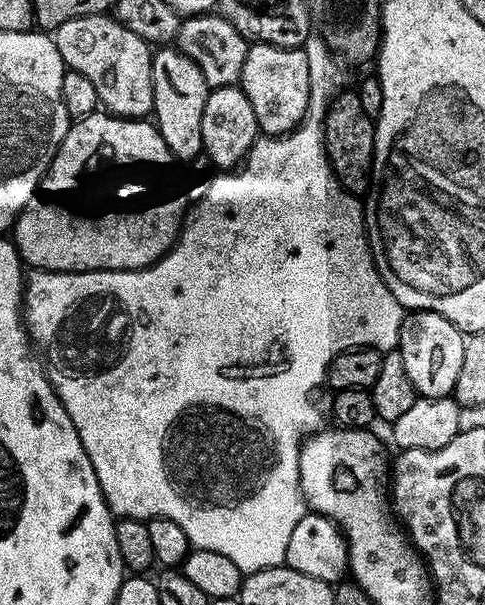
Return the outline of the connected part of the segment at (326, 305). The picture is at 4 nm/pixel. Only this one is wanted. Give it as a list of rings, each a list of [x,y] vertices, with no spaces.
[[[319,36],[309,37],[308,41],[302,47],[308,56],[308,67],[310,68],[310,100],[308,101],[308,110],[304,113],[304,118],[295,130],[288,134],[279,136],[260,136],[250,148],[246,164],[231,172],[220,172],[213,177],[212,182],[206,188],[206,196],[195,199],[196,206],[187,211],[186,221],[181,225],[180,232],[176,236],[175,245],[172,249],[153,262],[151,266],[143,266],[141,270],[32,270],[24,280],[24,304],[22,313],[24,316],[24,325],[28,328],[28,333],[32,339],[33,347],[38,351],[43,364],[44,373],[47,374],[50,384],[56,389],[56,395],[62,400],[78,436],[82,440],[82,448],[86,456],[90,456],[90,464],[94,464],[94,476],[98,476],[100,491],[104,494],[104,500],[108,504],[109,510],[113,515],[122,518],[169,518],[174,520],[174,524],[182,527],[182,532],[186,532],[189,543],[195,549],[209,550],[210,552],[222,552],[229,560],[234,560],[238,568],[245,575],[253,574],[259,570],[265,570],[271,566],[285,565],[286,544],[290,544],[290,536],[294,532],[294,527],[298,525],[298,520],[302,520],[306,513],[306,503],[304,493],[300,491],[300,447],[309,434],[316,433],[321,429],[320,410],[311,402],[312,393],[321,385],[325,385],[328,377],[328,366],[339,354],[346,350],[355,350],[357,348],[375,348],[381,352],[392,352],[400,344],[400,326],[406,317],[405,307],[400,305],[390,292],[390,288],[380,279],[380,274],[376,270],[376,263],[372,261],[372,250],[366,241],[364,232],[364,212],[362,202],[355,194],[348,193],[343,186],[336,181],[336,175],[332,173],[332,166],[328,163],[328,153],[324,151],[324,118],[328,114],[328,107],[332,105],[333,98],[345,89],[344,70],[341,59],[329,50],[324,43],[324,39]]]

